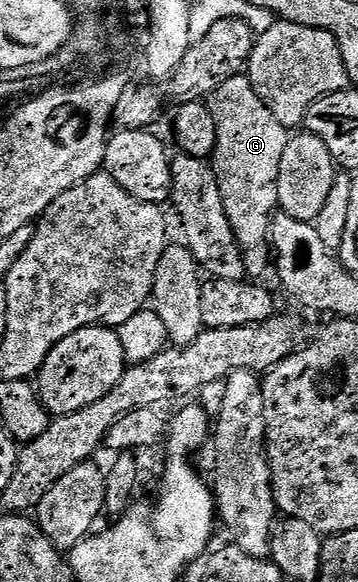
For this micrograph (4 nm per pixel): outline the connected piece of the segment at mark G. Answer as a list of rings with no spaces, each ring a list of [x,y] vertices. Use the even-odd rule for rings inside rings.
[[[245,73],[224,78],[213,90],[214,95],[208,98],[208,105],[216,128],[216,144],[212,155],[214,175],[218,178],[220,196],[224,200],[224,212],[232,224],[236,240],[242,245],[247,275],[258,276],[254,274],[262,274],[272,266],[272,219],[278,206],[278,168],[286,147],[288,130],[280,124],[280,120],[276,120],[276,116],[272,116]]]

